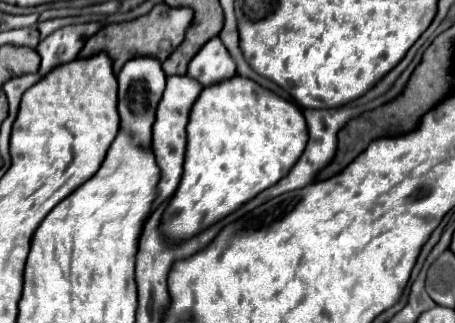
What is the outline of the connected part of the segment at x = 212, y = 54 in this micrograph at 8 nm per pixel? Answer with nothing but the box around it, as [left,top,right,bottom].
[188,38,236,88]

